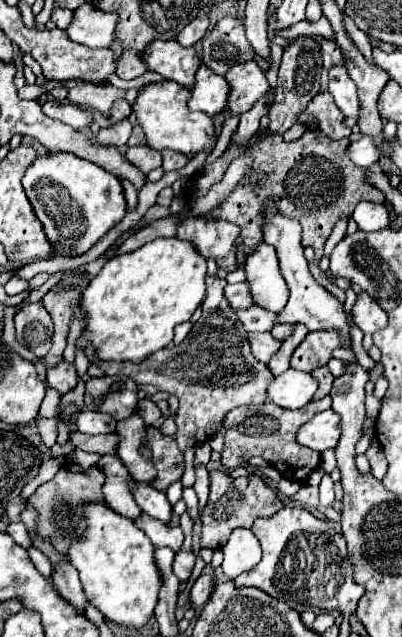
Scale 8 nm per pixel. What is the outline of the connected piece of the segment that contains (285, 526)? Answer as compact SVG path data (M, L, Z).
M283 507L271 517L255 519L251 533L261 543L263 559L251 571L241 573L235 579L235 587L257 587L271 597L281 599L295 611L305 611L309 607L325 611L333 609L341 611L345 619L355 611L363 587L355 585L345 541L331 525L327 535L327 523L311 515L307 509Z

